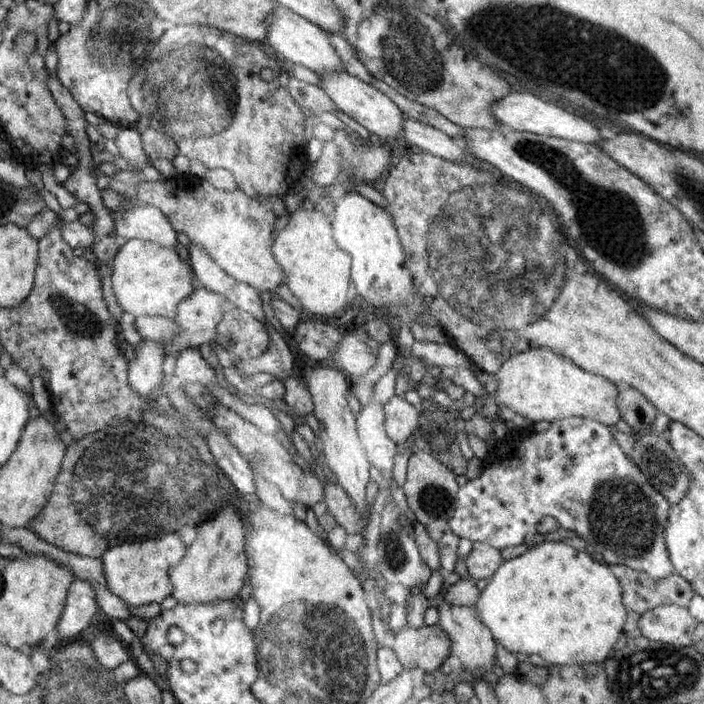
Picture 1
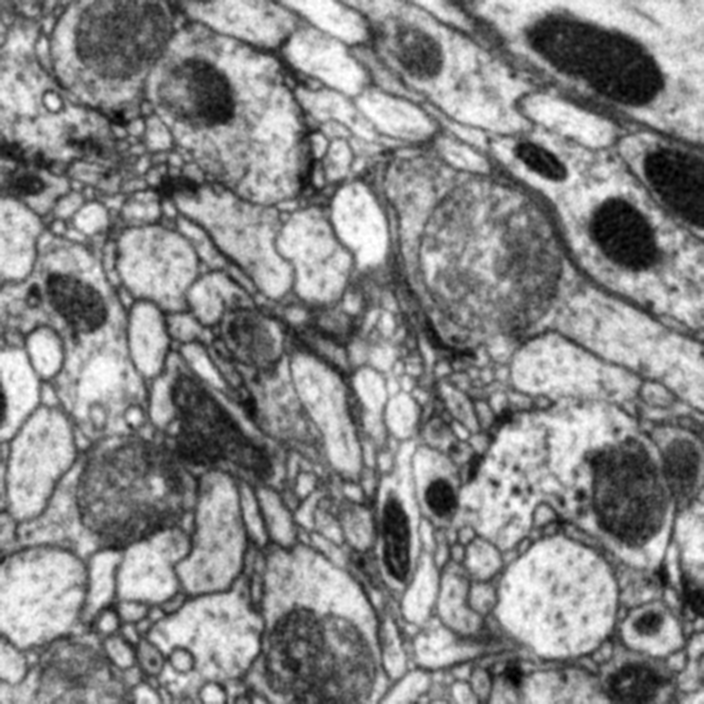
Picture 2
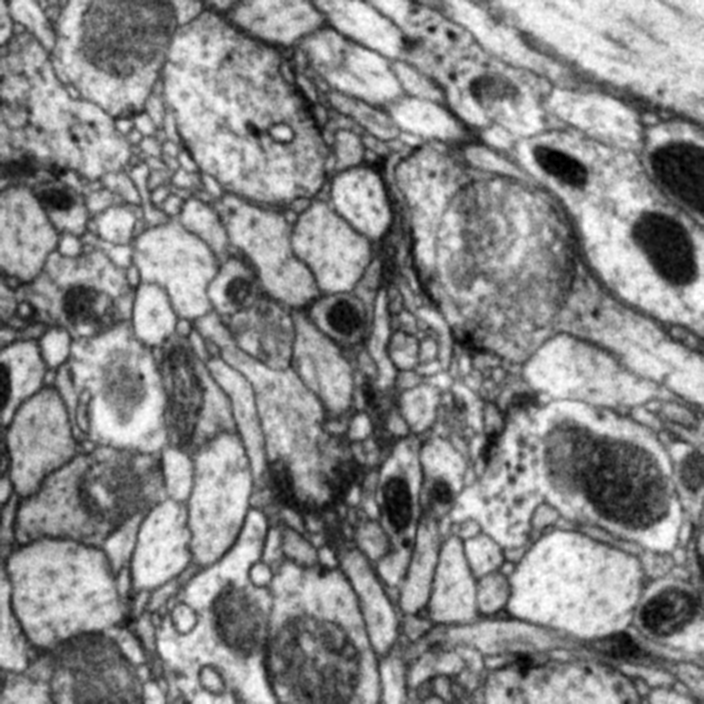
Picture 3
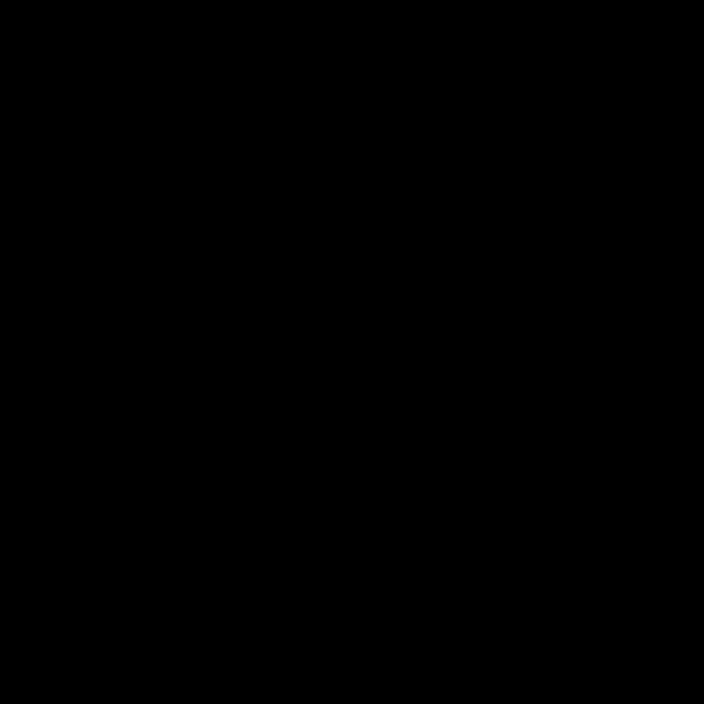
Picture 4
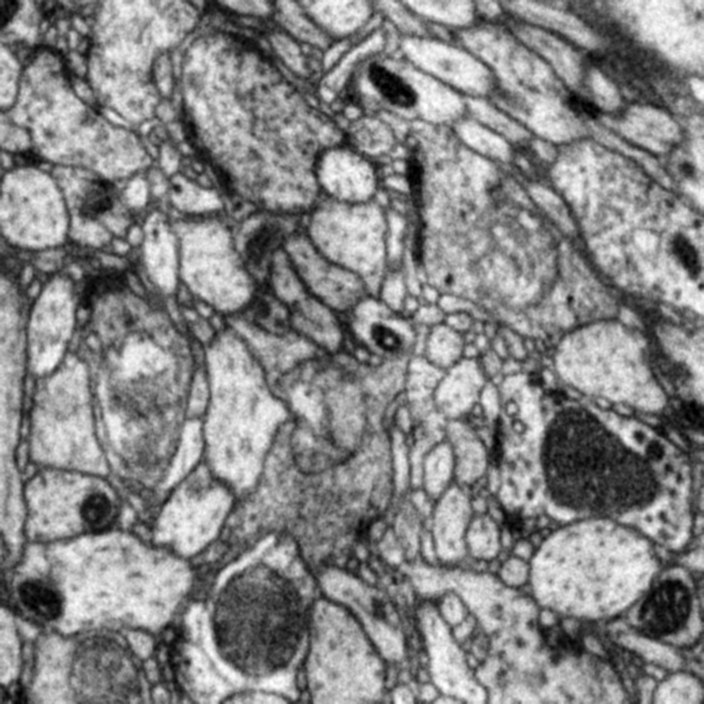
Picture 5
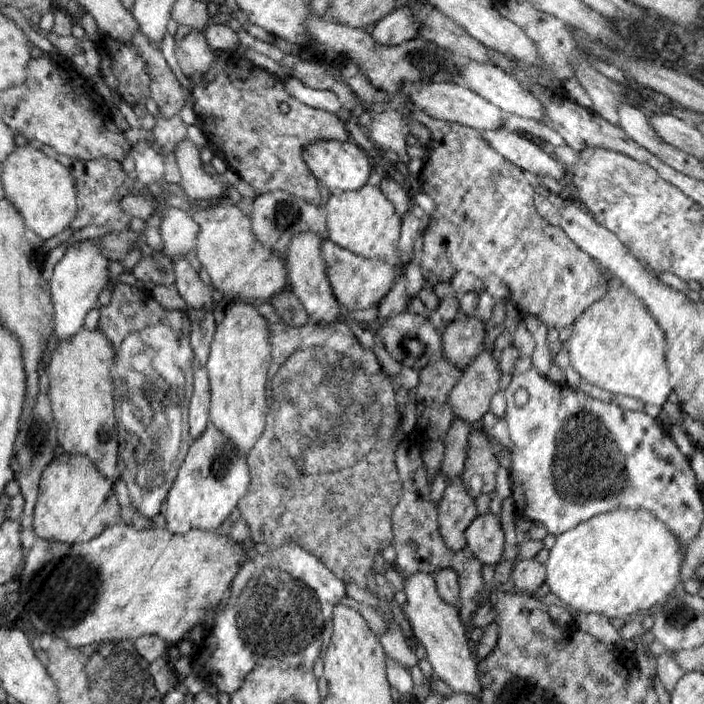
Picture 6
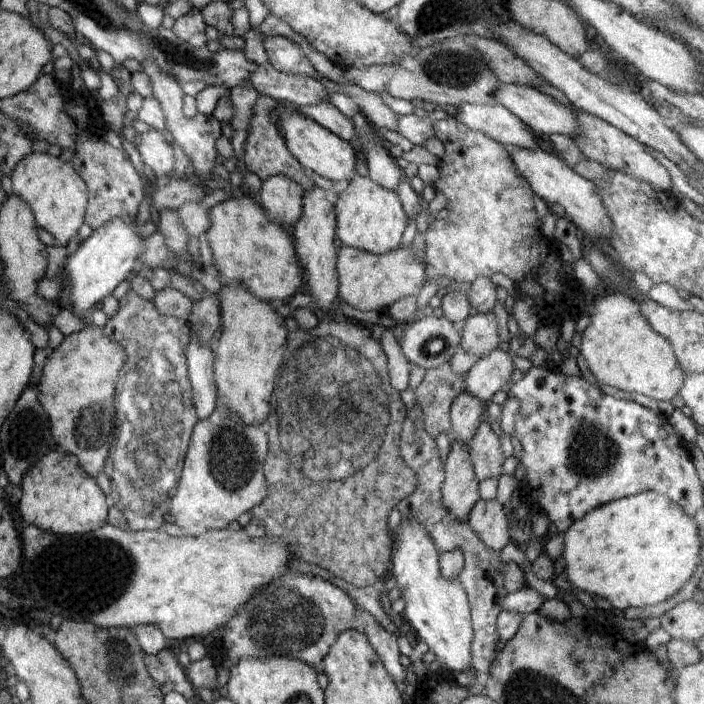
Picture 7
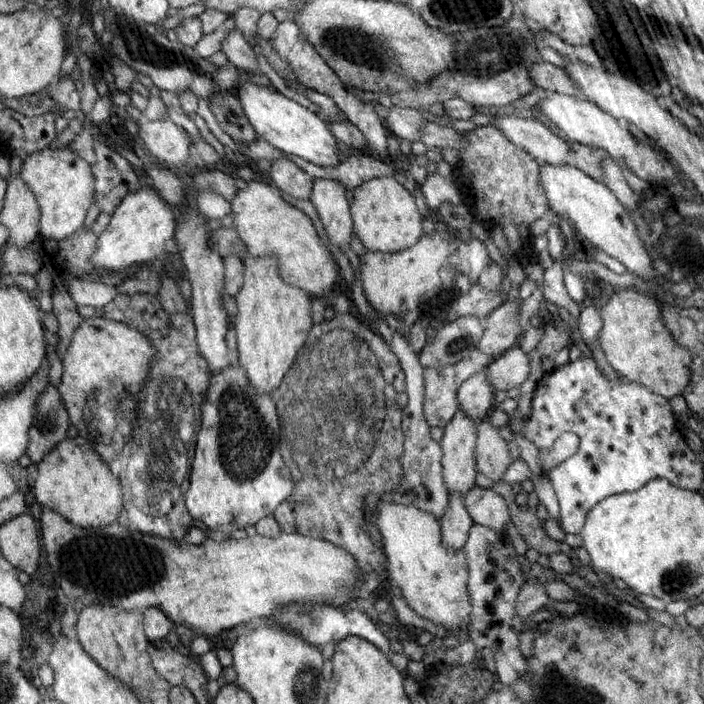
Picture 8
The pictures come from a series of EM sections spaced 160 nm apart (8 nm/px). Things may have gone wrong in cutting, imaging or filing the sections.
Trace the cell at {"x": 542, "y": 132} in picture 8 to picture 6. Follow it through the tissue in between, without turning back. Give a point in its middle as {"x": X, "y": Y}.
{"x": 454, "y": 102}

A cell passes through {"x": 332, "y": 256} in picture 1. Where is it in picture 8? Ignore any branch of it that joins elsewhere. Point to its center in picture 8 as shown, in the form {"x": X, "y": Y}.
{"x": 386, "y": 217}

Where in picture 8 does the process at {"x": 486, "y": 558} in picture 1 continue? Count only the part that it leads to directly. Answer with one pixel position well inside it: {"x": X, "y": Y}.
{"x": 488, "y": 510}

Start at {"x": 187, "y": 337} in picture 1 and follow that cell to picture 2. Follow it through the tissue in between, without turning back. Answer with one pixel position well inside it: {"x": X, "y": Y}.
{"x": 208, "y": 301}

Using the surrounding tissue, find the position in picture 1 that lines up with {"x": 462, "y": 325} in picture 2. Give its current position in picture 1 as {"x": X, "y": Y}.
{"x": 467, "y": 325}

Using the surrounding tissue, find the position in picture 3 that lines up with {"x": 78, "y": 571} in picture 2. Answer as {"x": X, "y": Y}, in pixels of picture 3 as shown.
{"x": 79, "y": 571}

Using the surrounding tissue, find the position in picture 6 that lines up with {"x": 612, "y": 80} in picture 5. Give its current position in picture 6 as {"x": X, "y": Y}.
{"x": 610, "y": 86}

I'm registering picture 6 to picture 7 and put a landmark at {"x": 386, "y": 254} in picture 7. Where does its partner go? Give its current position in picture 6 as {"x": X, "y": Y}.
{"x": 390, "y": 248}

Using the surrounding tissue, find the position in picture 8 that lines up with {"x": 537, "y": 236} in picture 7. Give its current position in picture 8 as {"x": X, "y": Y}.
{"x": 537, "y": 240}

